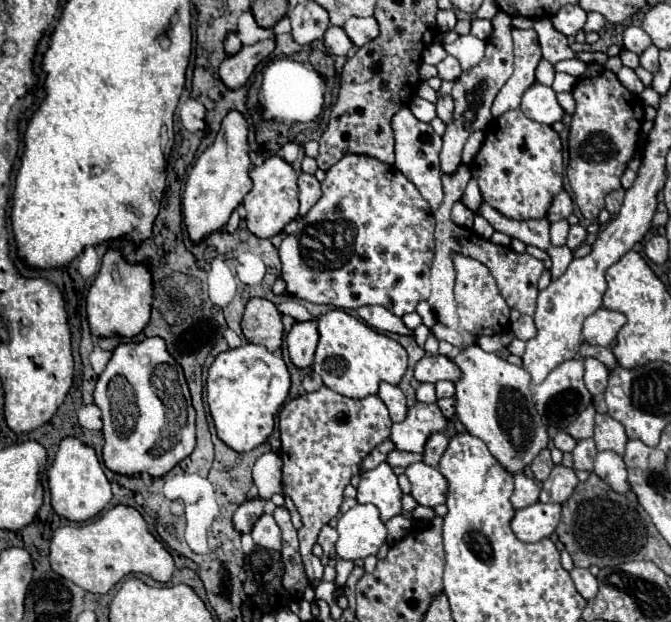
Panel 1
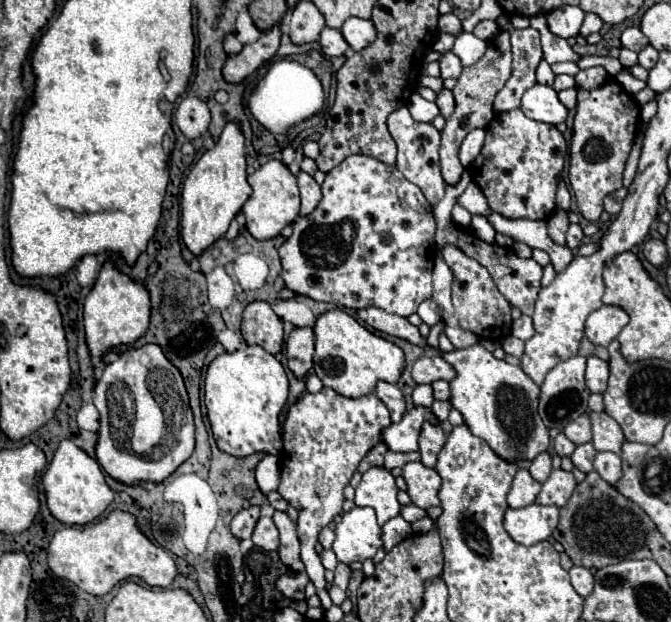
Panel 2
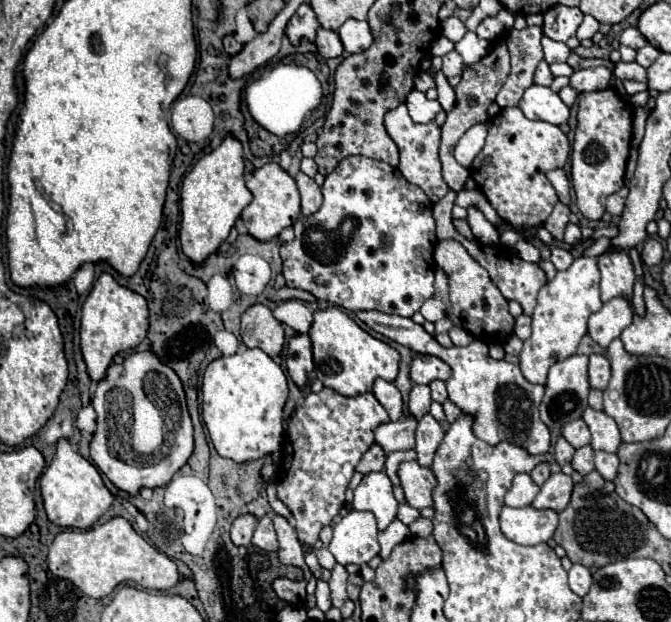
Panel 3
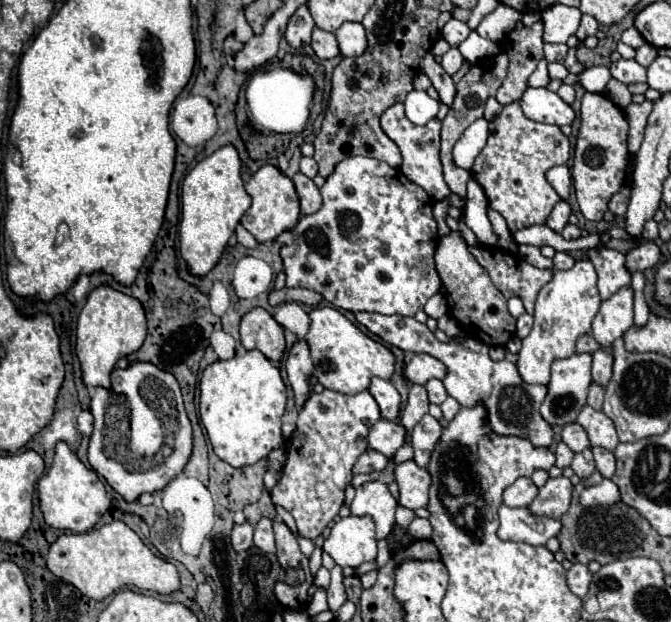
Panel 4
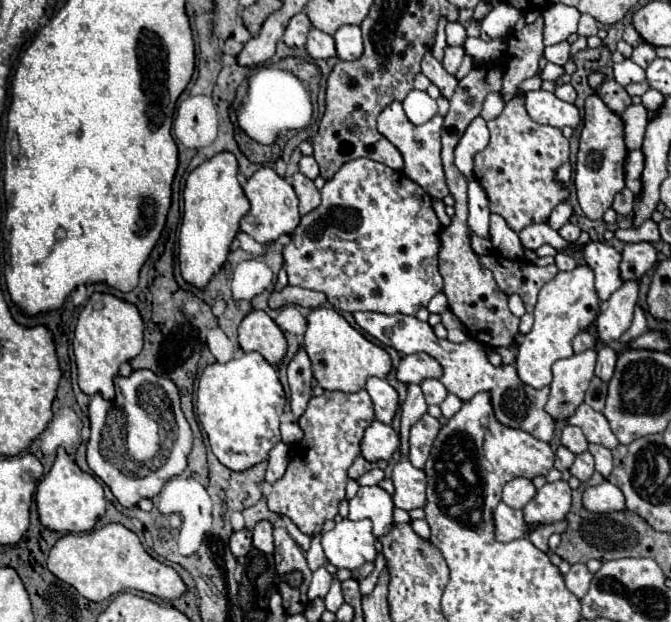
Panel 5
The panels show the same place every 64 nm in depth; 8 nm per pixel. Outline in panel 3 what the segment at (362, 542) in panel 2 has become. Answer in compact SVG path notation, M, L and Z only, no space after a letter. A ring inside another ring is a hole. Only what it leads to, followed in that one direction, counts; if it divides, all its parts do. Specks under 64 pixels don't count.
M350 510L344 518L340 518L340 522L334 524L334 538L328 550L342 566L346 564L362 566L380 552L380 544L376 536L378 536L378 528L374 514Z

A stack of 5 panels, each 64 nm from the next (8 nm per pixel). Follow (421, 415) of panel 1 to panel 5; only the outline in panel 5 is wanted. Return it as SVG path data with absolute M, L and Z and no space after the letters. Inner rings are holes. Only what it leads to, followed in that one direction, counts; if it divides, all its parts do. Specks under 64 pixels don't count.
M372 422L362 438L362 456L370 462L374 460L390 460L390 456L398 450L400 436L398 432L382 422Z

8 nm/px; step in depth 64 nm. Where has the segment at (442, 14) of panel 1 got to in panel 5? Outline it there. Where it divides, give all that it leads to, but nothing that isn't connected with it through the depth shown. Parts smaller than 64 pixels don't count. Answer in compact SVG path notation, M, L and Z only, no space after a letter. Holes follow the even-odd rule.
M448 22L448 26L446 26L448 46L462 46L464 40L466 40L466 28L460 22Z

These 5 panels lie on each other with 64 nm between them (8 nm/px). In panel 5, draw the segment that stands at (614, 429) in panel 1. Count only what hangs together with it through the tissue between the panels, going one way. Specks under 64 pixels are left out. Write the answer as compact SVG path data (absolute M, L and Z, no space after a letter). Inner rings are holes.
M582 404L568 422L582 428L584 436L592 444L602 444L602 446L606 446L610 450L618 446L618 438L610 430L610 424L608 424L606 416L602 412L594 412L588 404Z

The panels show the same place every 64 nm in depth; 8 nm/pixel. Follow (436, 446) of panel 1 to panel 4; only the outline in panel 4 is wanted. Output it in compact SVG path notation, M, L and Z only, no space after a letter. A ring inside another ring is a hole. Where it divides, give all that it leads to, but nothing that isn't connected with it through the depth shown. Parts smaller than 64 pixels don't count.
M426 414L412 430L412 448L414 448L414 462L418 466L426 466L436 442L442 436L442 426L436 418Z

